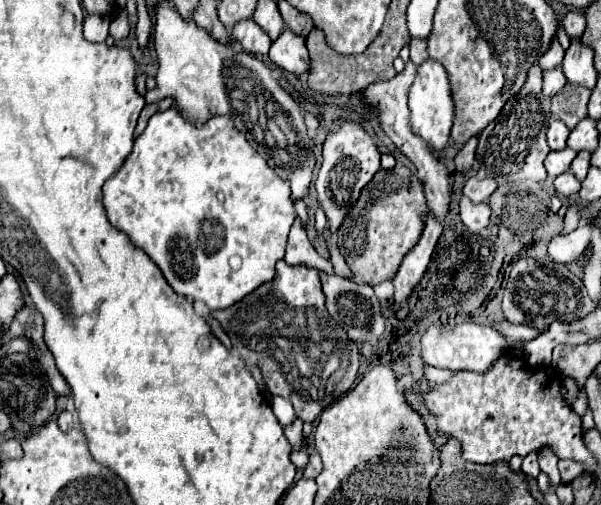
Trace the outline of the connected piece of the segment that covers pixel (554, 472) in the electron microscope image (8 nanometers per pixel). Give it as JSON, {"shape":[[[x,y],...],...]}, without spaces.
{"shape":[[[542,447],[540,449],[540,469],[548,473],[552,485],[560,483],[560,471],[558,471],[558,457],[552,453],[550,447]]]}

